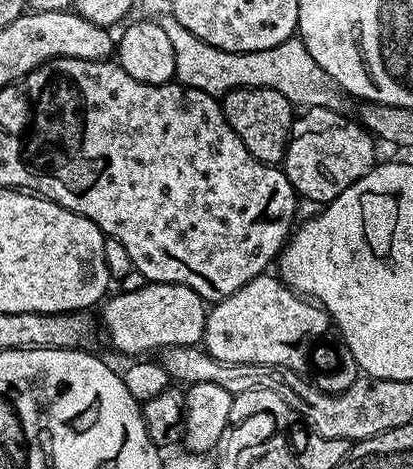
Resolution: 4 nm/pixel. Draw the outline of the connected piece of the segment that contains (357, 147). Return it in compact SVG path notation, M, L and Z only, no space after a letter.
M311 107L294 118L283 170L302 200L310 199L318 205L330 203L378 162L378 144L374 136L360 122L352 123L347 116L329 107Z

